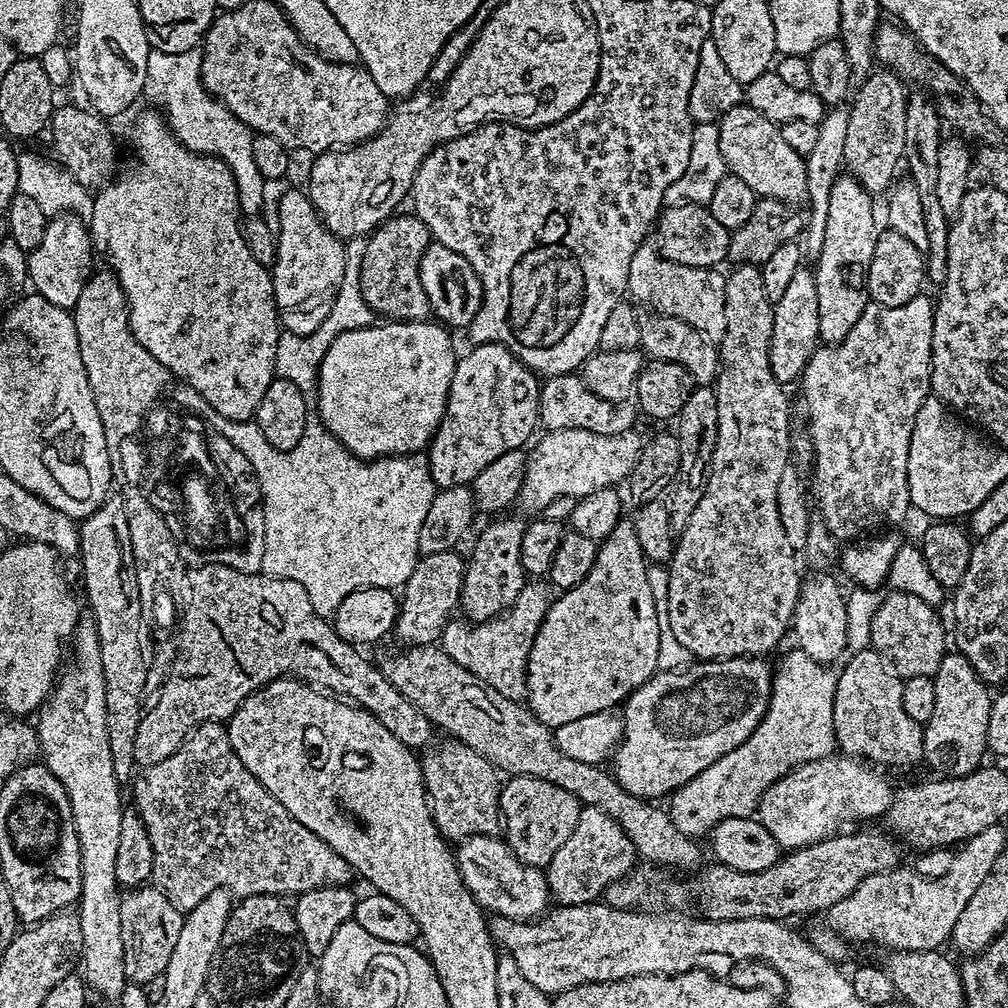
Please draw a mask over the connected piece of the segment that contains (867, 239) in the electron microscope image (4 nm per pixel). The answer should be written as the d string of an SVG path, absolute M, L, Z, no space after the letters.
M833 187L830 210L826 214L826 234L820 243L820 254L814 260L820 331L818 340L824 346L835 346L843 342L846 334L850 334L854 322L858 322L862 311L860 292L862 296L866 288L866 261L874 243L872 204L864 200L868 198L863 191L852 188Z

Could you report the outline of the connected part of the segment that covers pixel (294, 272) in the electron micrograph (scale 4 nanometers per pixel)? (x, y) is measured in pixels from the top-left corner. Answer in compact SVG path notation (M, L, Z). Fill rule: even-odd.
M303 193L286 194L280 202L278 249L284 252L288 244L292 244L292 256L296 256L296 260L276 260L272 267L272 289L277 309L290 310L318 294L330 291L333 293L345 281L345 245L341 239L331 238L331 235L325 232L323 225L318 223L310 201ZM308 256L312 256L312 260L308 260ZM321 269L325 272L319 272Z

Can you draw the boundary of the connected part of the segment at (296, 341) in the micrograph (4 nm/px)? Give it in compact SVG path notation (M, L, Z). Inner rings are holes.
M344 284L339 287L335 295L335 298L337 297L336 305L331 308L328 317L319 324L314 333L308 336L294 336L286 332L281 335L275 352L275 372L279 379L296 385L305 392L311 391L318 380L320 362L325 356L325 351L332 345L334 338L341 332L363 327L369 323L368 305L359 289L355 285L348 285Z

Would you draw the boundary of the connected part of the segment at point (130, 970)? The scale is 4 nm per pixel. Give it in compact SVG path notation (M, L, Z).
M150 884L129 891L121 899L119 910L123 974L127 983L147 986L156 976L163 974L168 966L168 960L180 934L183 917L165 895Z

